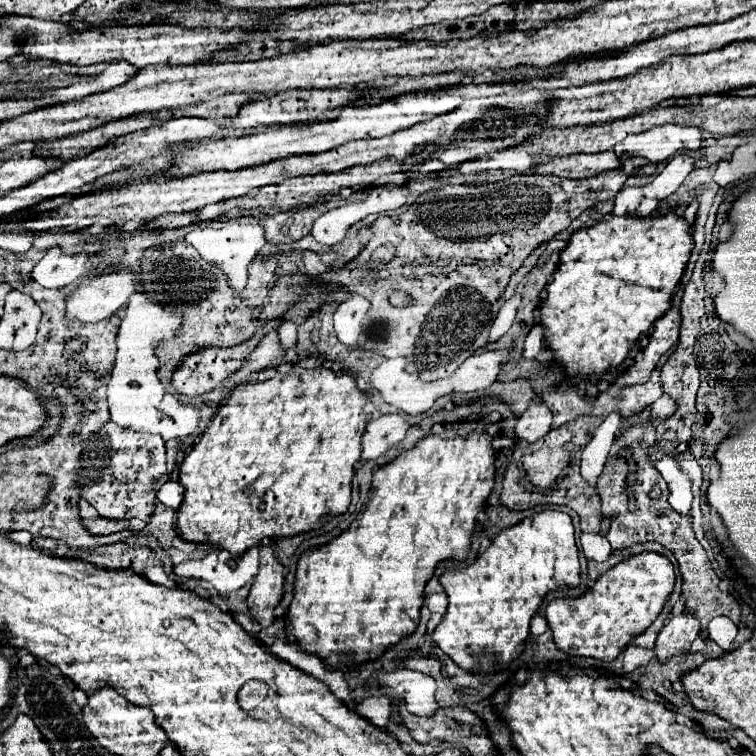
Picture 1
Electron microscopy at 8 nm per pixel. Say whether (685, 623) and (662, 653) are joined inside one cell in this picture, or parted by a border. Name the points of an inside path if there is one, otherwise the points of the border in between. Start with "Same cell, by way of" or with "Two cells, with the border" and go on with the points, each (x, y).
Same cell, by way of (677, 629)

